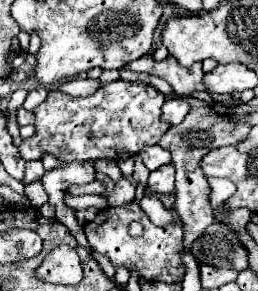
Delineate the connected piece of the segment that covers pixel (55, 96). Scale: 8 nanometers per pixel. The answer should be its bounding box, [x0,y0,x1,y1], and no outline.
[18,80,168,162]

